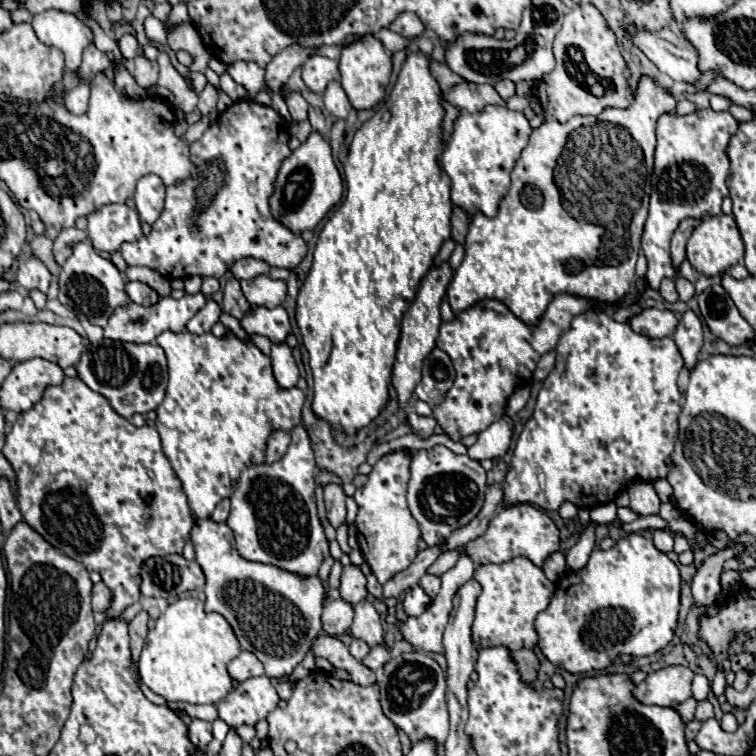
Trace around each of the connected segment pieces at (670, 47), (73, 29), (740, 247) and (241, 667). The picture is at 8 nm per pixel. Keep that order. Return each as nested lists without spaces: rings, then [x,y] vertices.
[[[628,26],[628,30],[634,36],[634,44],[658,66],[660,72],[668,74],[676,82],[696,84],[702,76],[698,70],[698,54],[694,48],[678,48],[666,40],[662,40],[656,34],[636,30],[634,26]]]
[[[46,10],[34,16],[32,26],[40,42],[64,52],[68,70],[78,70],[82,62],[82,50],[94,42],[92,30],[70,12]]]
[[[726,214],[704,218],[694,228],[694,232],[686,244],[686,258],[688,258],[690,266],[704,276],[716,276],[716,274],[722,274],[726,268],[740,264],[744,260],[744,244],[742,244],[734,218],[726,216]]]
[[[240,652],[240,656],[236,656],[230,664],[228,664],[228,672],[234,680],[242,682],[248,680],[252,676],[262,676],[264,674],[264,666],[262,662],[252,654],[252,652]]]

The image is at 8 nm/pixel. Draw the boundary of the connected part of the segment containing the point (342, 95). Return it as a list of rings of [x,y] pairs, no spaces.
[[[330,82],[326,92],[322,94],[324,96],[324,106],[330,114],[334,114],[336,118],[346,118],[348,112],[352,110],[350,102],[348,102],[348,96],[346,92],[342,90],[340,82]]]

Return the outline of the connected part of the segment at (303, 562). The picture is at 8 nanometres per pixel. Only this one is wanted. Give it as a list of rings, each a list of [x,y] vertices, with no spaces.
[[[296,424],[290,430],[290,436],[292,442],[280,460],[276,460],[274,464],[252,464],[250,468],[244,468],[240,472],[238,480],[234,480],[234,492],[230,494],[230,516],[226,524],[232,528],[236,550],[244,560],[270,564],[298,576],[316,576],[320,564],[328,558],[328,540],[324,536],[324,528],[320,524],[314,500],[316,462],[306,428],[302,424]]]

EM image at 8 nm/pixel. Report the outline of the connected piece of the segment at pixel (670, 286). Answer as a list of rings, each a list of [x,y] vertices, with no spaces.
[[[670,278],[662,280],[662,284],[660,284],[658,292],[660,292],[660,296],[662,296],[664,300],[668,300],[668,302],[676,302],[676,300],[678,300],[678,292],[676,292],[674,280],[670,280]]]

